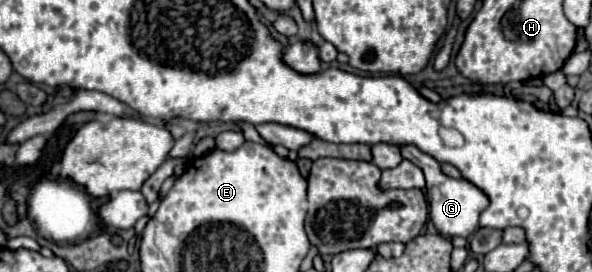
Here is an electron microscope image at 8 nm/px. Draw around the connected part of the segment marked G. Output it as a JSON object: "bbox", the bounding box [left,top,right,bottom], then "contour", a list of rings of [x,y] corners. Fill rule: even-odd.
{"bbox":[402,146,488,238],"contour":[[[402,146],[402,156],[420,166],[422,172],[424,172],[430,220],[436,226],[436,230],[446,238],[454,238],[454,236],[468,238],[478,228],[478,218],[480,218],[480,212],[488,206],[488,196],[480,188],[476,188],[474,184],[470,184],[464,178],[456,180],[456,178],[446,176],[440,170],[440,164],[432,156],[420,152],[416,146]]]}

